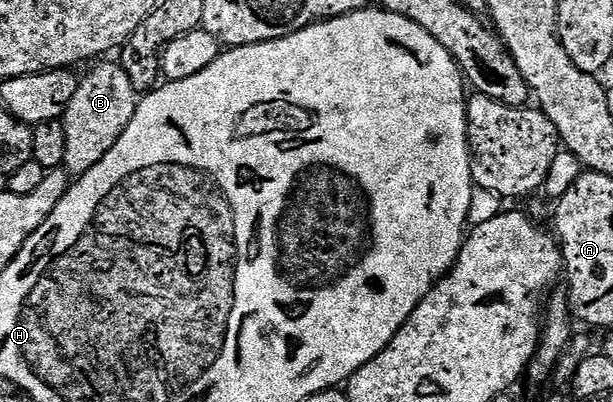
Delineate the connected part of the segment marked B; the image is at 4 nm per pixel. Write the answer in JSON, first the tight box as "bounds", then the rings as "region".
{"bounds":[62,63,138,178],"region":[[[97,63],[92,73],[88,77],[81,79],[74,90],[74,98],[70,98],[68,109],[64,111],[62,117],[64,129],[66,130],[66,158],[63,167],[67,169],[73,177],[79,178],[84,173],[89,172],[118,142],[118,138],[126,130],[130,118],[134,118],[138,94],[134,86],[130,86],[130,78],[126,78],[126,70],[120,68],[119,63],[112,64]]]}

